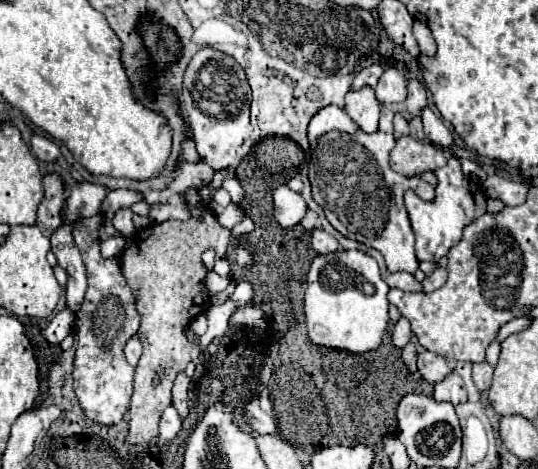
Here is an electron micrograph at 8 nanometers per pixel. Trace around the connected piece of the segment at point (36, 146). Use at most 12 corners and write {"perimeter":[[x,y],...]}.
{"perimeter":[[41,133],[30,138],[35,158],[53,164],[59,156],[59,146]]}

